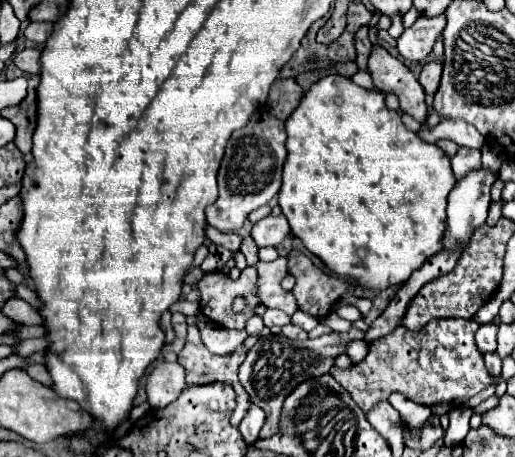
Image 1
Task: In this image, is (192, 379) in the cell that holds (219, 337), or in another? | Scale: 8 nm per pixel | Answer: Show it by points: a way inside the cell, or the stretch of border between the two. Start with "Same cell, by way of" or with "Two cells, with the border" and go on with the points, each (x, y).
Two cells, with the border (196, 325), (200, 329), (202, 342), (214, 354), (226, 355), (237, 351), (242, 345)

